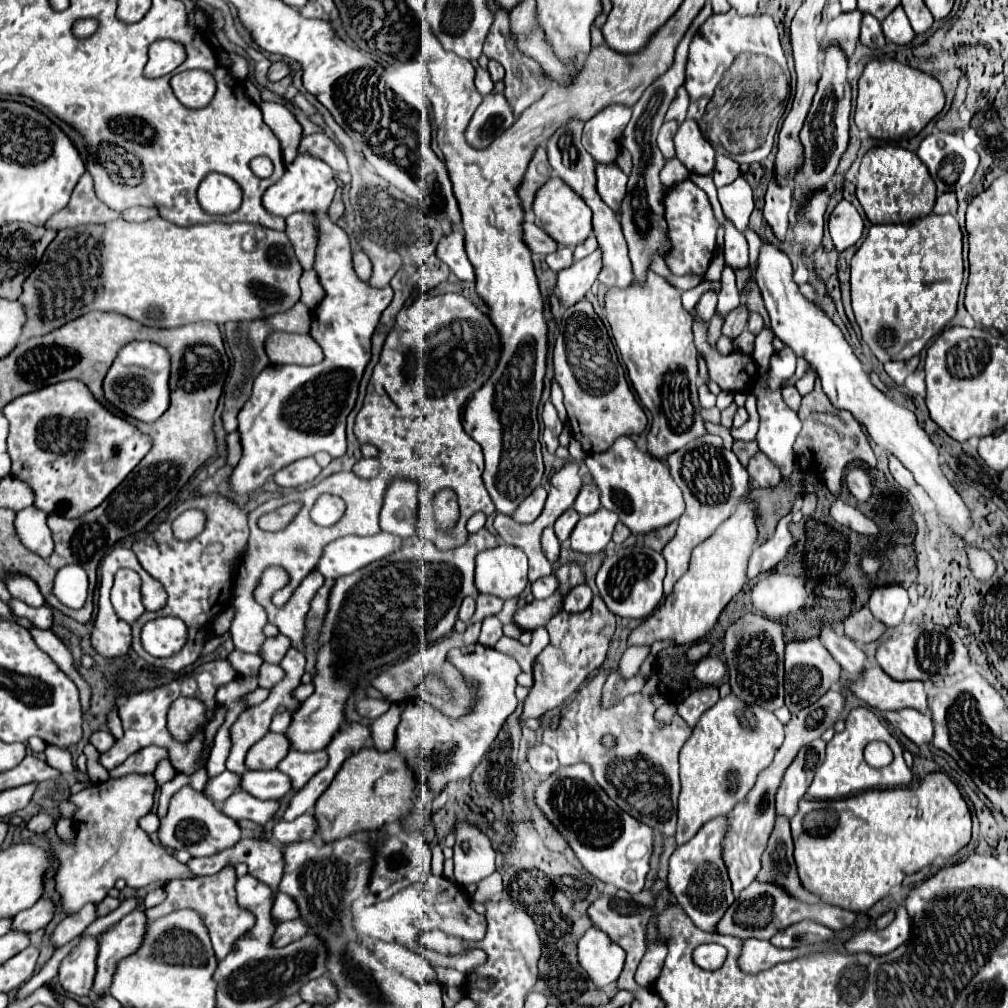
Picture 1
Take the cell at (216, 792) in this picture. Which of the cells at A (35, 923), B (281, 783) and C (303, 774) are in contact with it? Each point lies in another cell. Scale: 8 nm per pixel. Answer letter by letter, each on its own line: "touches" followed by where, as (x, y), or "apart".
A: apart
B: touches (239, 781)
C: apart

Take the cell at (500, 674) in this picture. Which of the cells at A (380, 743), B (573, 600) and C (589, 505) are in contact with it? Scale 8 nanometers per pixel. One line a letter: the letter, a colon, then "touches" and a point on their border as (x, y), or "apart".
A: touches (398, 724)
B: apart
C: apart

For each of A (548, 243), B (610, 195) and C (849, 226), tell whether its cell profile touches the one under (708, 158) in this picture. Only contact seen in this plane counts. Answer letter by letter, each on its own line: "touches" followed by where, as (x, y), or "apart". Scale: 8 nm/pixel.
A: apart
B: apart
C: apart

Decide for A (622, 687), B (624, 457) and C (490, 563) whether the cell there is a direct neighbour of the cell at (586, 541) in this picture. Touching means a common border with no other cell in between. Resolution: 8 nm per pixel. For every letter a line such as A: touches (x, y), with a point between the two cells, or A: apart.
A: apart
B: touches (611, 510)
C: apart

